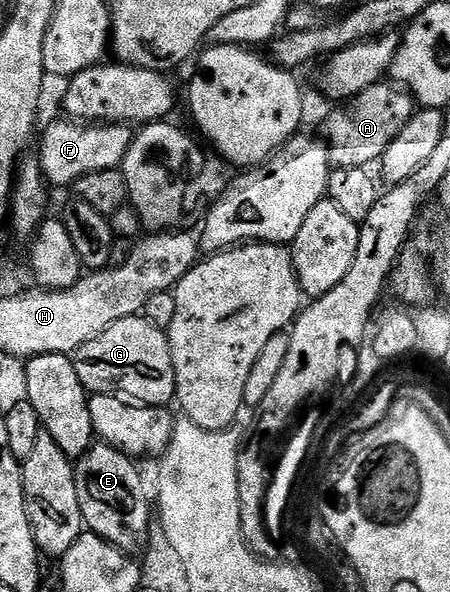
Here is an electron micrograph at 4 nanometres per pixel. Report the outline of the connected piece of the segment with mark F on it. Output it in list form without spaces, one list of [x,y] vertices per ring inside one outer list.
[[[76,120],[52,122],[39,135],[38,157],[45,182],[56,186],[71,187],[82,176],[90,172],[115,170],[123,163],[126,152],[134,137],[134,130],[128,124],[81,124]]]

